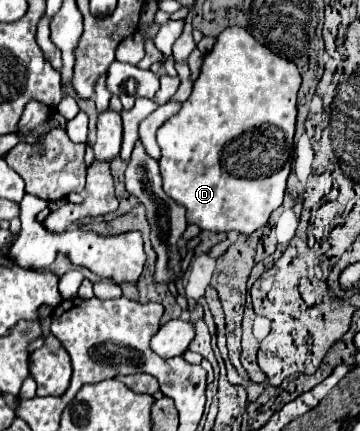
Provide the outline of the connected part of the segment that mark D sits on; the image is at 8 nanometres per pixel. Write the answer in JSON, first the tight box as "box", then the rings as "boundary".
{"box":[158,26,302,236],"boundary":[[[230,26],[218,34],[212,50],[204,54],[200,74],[190,98],[182,104],[182,112],[172,116],[158,130],[164,192],[186,208],[188,224],[210,232],[236,230],[246,236],[266,226],[270,214],[282,204],[286,178],[290,174],[296,94],[300,84],[302,76],[296,64],[270,52],[246,28]]]}

